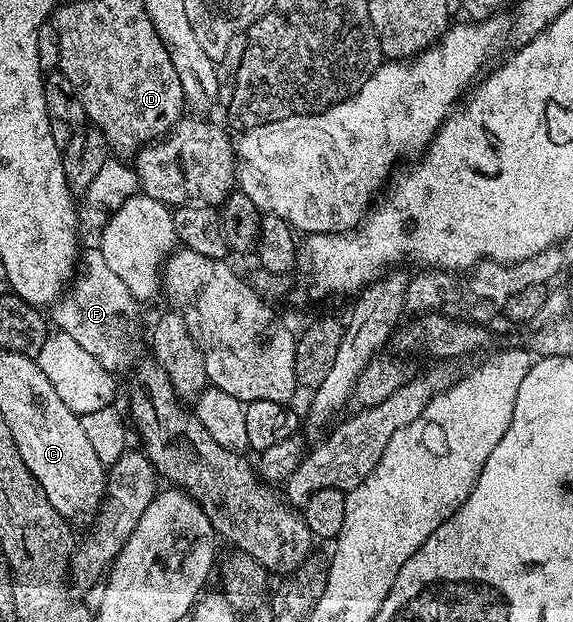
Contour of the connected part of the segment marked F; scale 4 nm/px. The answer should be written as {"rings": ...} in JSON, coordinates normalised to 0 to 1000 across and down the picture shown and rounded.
{"rings":[[[173,399],[145,404],[143,413],[136,421],[136,432],[122,455],[122,463],[113,465],[112,471],[91,487],[87,494],[87,518],[92,526],[106,537],[120,537],[133,551],[178,592],[185,592],[197,605],[222,603],[236,590],[244,569],[244,498],[237,479],[227,476],[227,468],[213,457],[211,449],[190,432],[185,418],[178,418],[178,405]]]}

